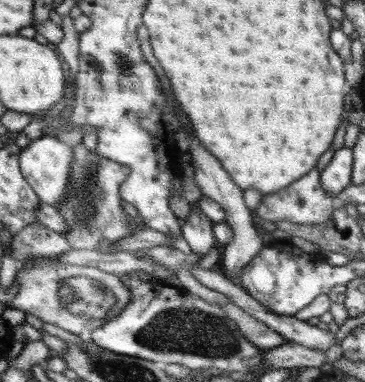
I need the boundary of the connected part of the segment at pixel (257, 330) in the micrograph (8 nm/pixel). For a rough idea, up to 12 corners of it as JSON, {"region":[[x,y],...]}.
{"region":[[232,302],[218,305],[253,345],[291,342]]}

